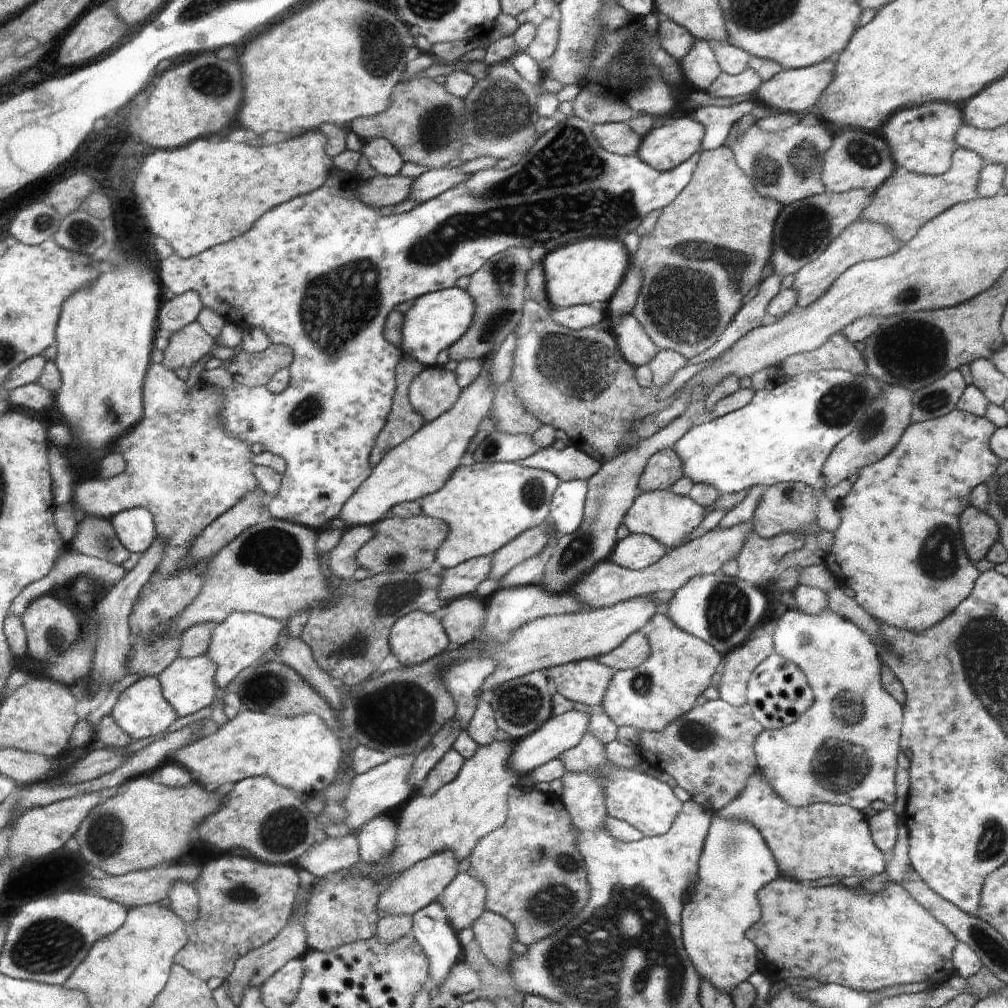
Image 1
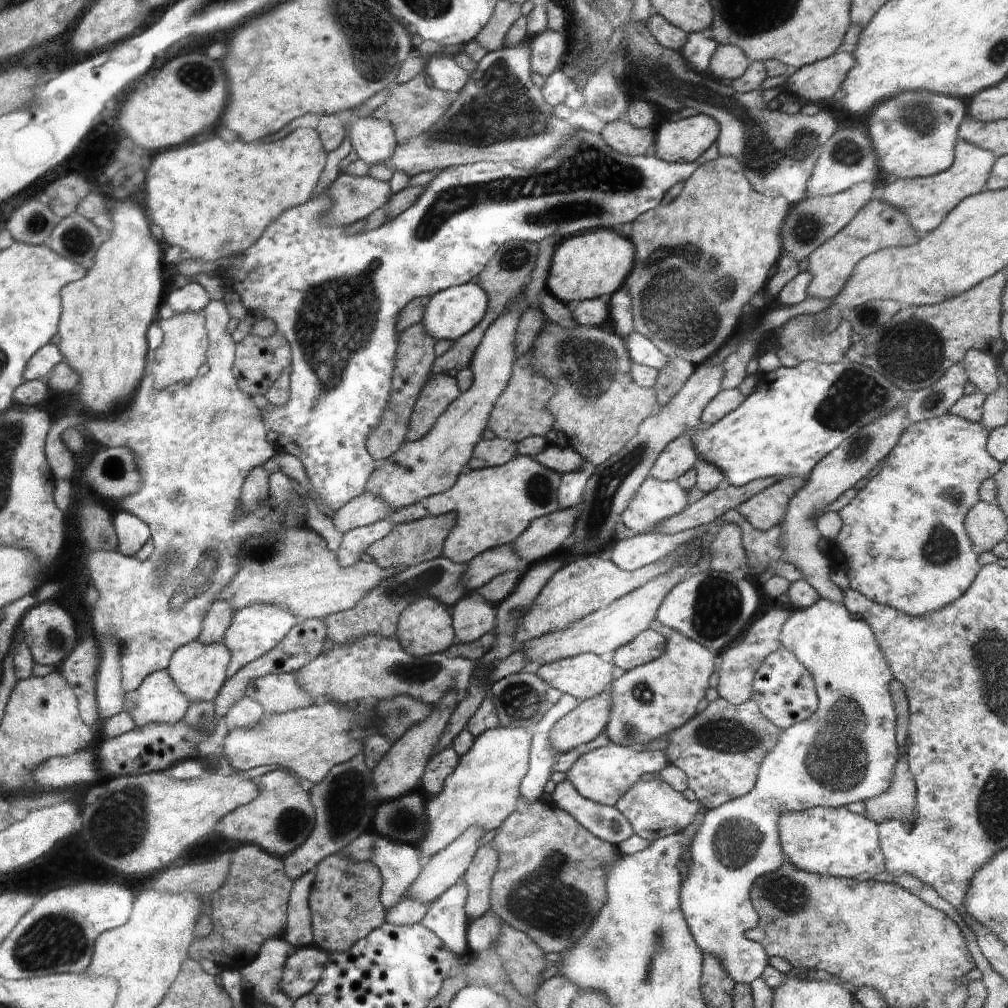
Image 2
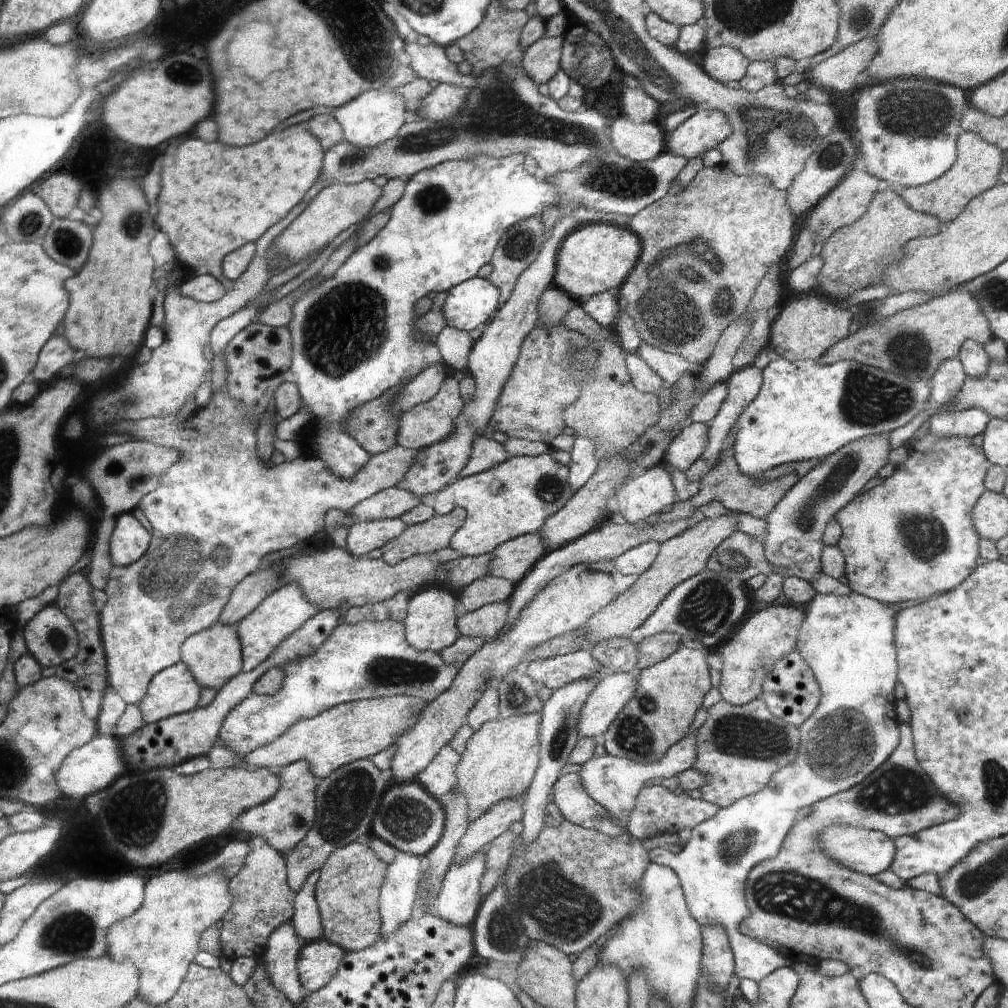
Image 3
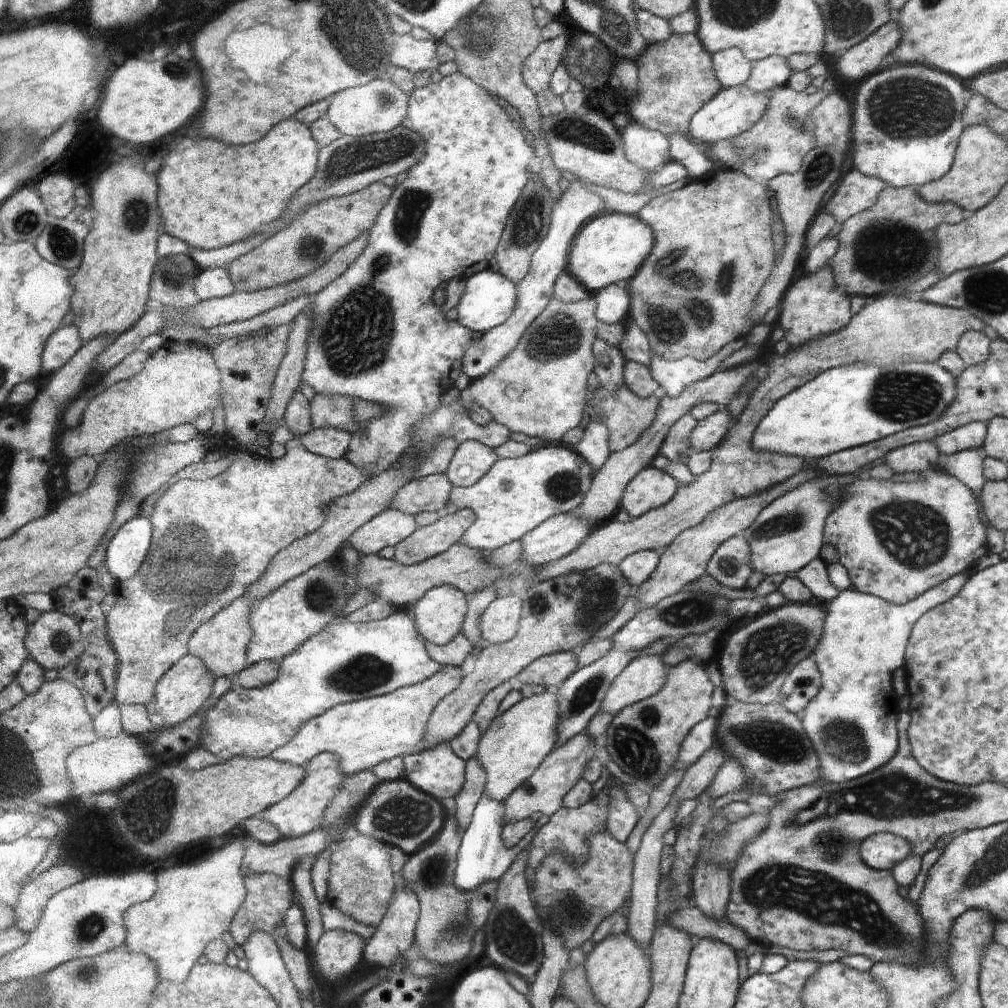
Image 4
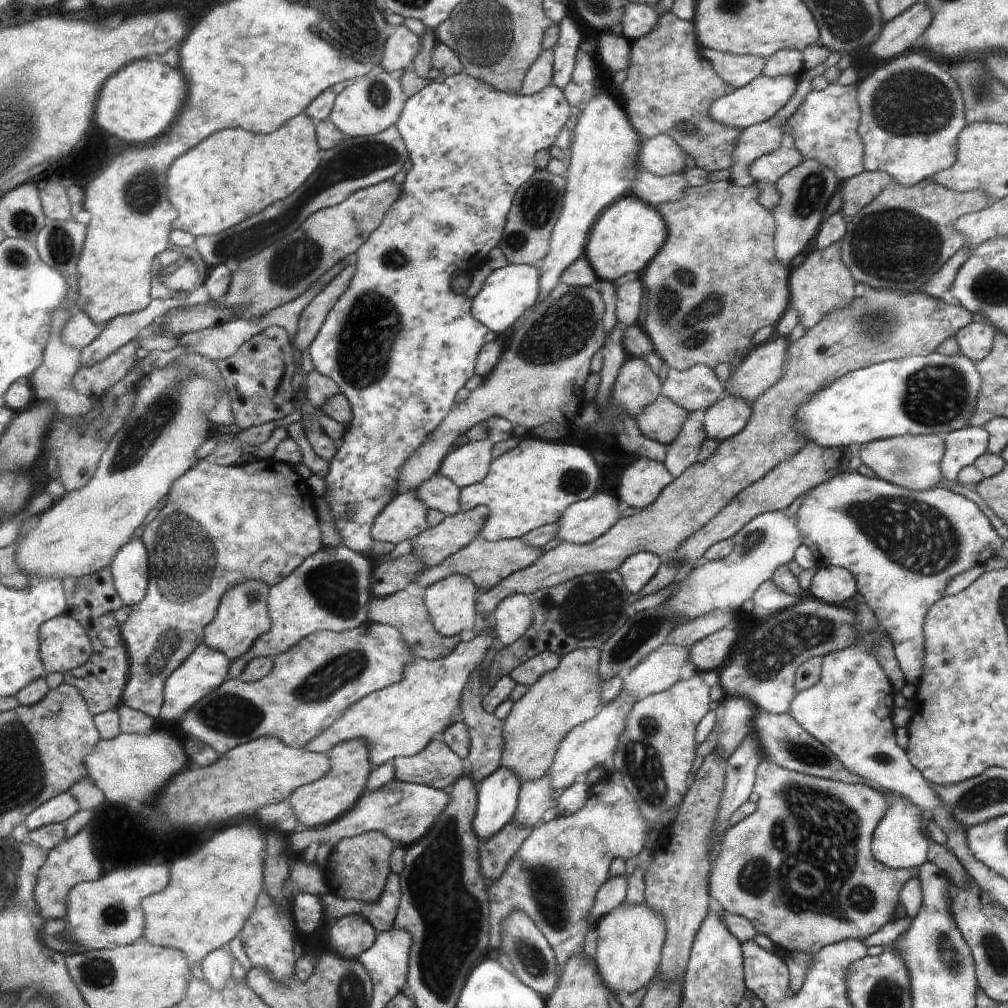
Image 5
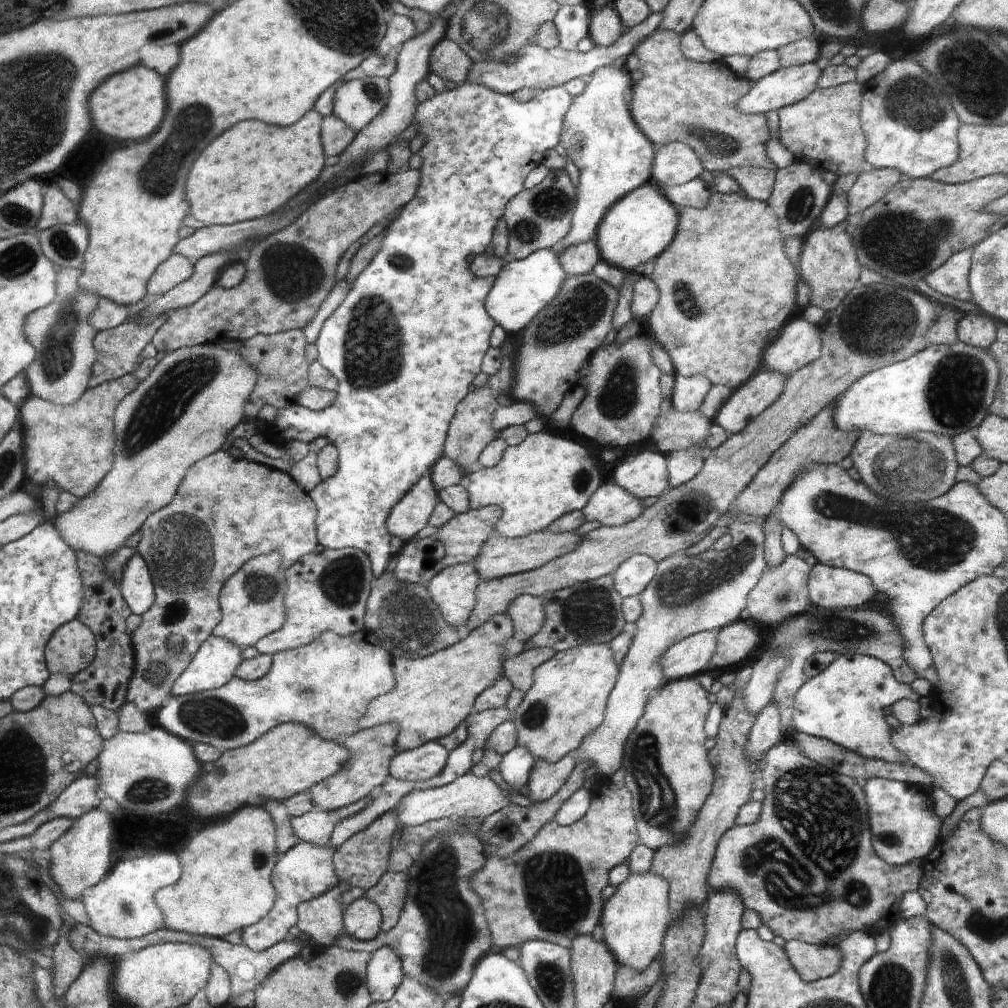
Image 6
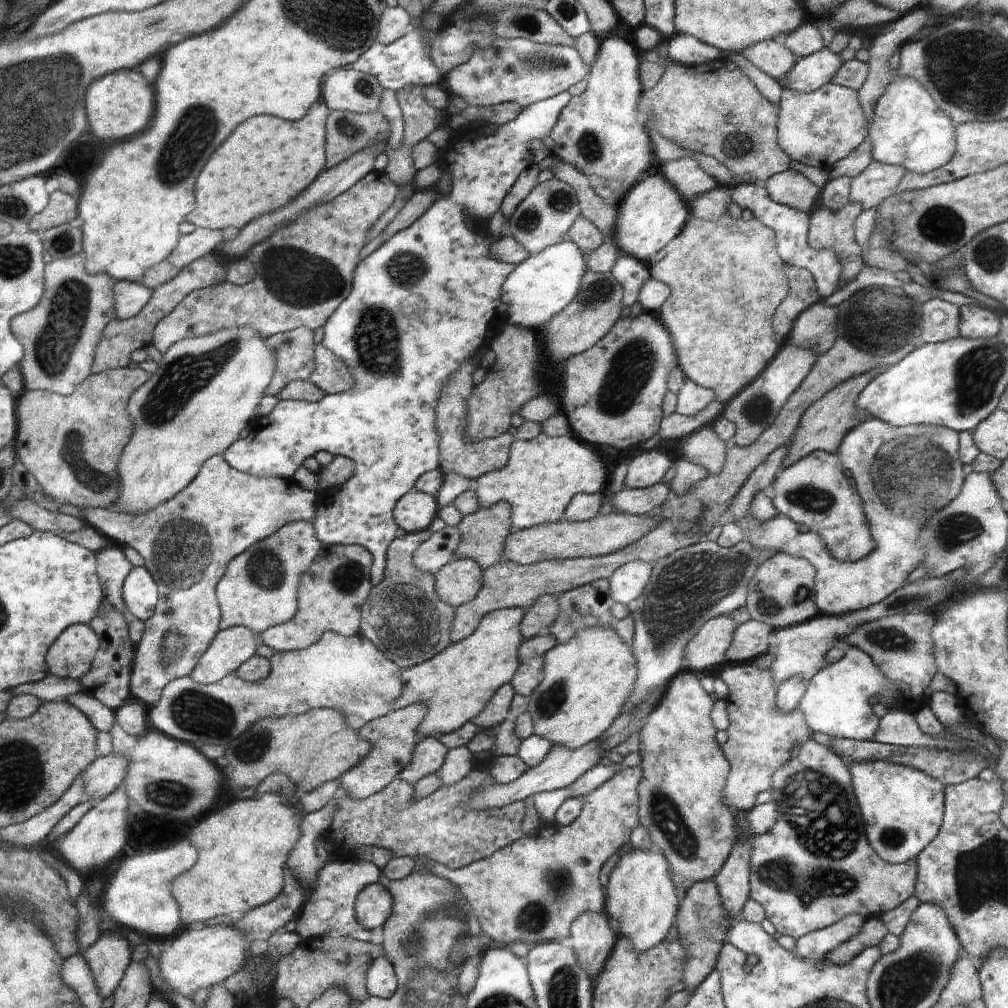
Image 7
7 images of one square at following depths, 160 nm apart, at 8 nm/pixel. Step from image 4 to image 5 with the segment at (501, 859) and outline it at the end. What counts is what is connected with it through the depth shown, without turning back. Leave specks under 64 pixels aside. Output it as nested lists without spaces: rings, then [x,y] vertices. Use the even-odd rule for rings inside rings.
[[[504,765],[477,784],[477,814],[473,829],[480,839],[493,836],[513,820],[521,784],[521,778]]]

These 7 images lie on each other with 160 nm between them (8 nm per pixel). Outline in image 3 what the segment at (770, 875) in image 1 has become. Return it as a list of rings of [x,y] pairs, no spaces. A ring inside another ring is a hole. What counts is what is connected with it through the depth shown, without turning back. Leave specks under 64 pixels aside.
[[[854,591],[847,595],[817,594],[805,607],[797,651],[813,670],[822,693],[816,710],[799,726],[801,746],[794,762],[777,770],[760,792],[723,807],[716,816],[693,826],[691,838],[683,850],[674,851],[670,847],[649,850],[650,862],[670,866],[677,871],[690,914],[703,926],[725,926],[735,960],[735,974],[740,980],[750,978],[759,983],[773,970],[793,963],[771,946],[755,941],[739,930],[740,924],[749,918],[744,902],[744,882],[750,870],[759,862],[777,856],[784,844],[785,834],[799,819],[801,809],[860,784],[896,752],[894,748],[901,740],[898,738],[898,720],[894,710],[894,686],[899,680],[895,630],[900,611],[898,606],[890,606],[890,603]]]

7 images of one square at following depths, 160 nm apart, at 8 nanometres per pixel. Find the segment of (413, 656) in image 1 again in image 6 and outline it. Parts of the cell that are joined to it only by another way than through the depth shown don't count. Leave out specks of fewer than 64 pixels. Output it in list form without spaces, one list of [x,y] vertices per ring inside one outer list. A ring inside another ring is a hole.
[[[472,563],[444,567],[428,584],[429,594],[432,596],[433,602],[440,607],[446,622],[454,628],[464,626],[469,622],[477,605],[476,586],[478,586],[478,574]]]

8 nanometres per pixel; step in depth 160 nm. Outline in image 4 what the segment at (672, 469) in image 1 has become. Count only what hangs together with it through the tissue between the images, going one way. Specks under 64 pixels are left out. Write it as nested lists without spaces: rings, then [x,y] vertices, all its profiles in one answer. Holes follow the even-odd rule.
[[[723,408],[704,420],[698,421],[689,436],[693,452],[716,448],[724,440],[733,420],[733,416]]]

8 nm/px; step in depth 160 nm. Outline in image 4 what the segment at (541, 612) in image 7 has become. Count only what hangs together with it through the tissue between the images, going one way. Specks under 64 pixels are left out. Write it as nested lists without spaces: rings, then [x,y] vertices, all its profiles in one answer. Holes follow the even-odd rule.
[[[514,595],[495,598],[480,617],[482,638],[492,644],[509,641],[519,629],[522,598]]]

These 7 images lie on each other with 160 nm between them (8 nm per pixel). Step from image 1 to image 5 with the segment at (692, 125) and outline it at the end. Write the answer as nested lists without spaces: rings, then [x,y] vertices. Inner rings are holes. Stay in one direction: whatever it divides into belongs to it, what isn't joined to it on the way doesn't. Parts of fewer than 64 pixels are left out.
[[[760,74],[733,93],[717,98],[710,105],[709,116],[724,126],[736,127],[740,130],[748,128],[772,118],[792,98],[798,83],[798,76],[780,75],[770,78]]]

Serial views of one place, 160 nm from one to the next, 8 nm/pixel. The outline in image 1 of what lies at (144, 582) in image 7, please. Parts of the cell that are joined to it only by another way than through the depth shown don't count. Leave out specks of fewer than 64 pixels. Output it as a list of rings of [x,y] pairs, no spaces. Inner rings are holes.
[[[136,507],[112,518],[122,542],[132,552],[145,553],[157,539],[157,520],[151,510]]]

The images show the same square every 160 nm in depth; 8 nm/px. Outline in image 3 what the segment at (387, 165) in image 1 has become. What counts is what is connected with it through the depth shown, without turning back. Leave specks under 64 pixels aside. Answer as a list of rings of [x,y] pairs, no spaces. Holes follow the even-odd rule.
[[[361,90],[352,101],[330,109],[329,113],[342,126],[344,140],[363,149],[377,148],[378,145],[393,139],[409,119],[405,108],[405,98],[394,90]]]

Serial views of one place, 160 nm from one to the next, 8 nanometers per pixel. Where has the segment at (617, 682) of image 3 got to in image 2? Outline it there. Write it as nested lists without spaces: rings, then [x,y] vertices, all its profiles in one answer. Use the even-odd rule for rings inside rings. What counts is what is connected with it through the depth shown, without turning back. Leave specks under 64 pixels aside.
[[[608,689],[600,696],[583,700],[560,717],[550,729],[549,741],[553,753],[560,754],[581,748],[605,730],[611,711]]]

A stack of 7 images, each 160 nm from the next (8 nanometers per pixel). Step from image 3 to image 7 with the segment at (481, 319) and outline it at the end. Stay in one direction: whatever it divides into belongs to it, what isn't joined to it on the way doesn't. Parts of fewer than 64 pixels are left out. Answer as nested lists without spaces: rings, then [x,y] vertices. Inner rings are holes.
[[[558,242],[542,253],[530,255],[521,265],[516,265],[502,286],[501,300],[507,324],[535,329],[557,317],[580,293],[581,283],[588,272],[586,255],[574,242]]]

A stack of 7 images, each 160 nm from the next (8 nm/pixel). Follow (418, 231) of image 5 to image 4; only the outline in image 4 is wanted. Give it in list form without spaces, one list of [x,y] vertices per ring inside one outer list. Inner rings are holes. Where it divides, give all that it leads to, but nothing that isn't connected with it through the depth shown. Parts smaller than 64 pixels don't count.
[[[460,72],[453,73],[451,75],[443,77],[439,82],[430,83],[425,87],[419,87],[414,89],[413,92],[409,95],[409,112],[408,118],[406,118],[405,125],[406,127],[412,129],[413,131],[418,131],[418,134],[422,136],[422,140],[424,142],[424,152],[426,152],[426,148],[430,148],[430,154],[426,154],[426,162],[417,162],[416,165],[413,166],[412,169],[409,170],[407,178],[403,180],[403,182],[399,185],[395,186],[394,194],[392,200],[389,202],[388,205],[382,209],[381,216],[378,217],[377,224],[374,225],[374,228],[371,230],[370,240],[368,240],[366,248],[362,251],[362,254],[342,273],[342,276],[339,276],[334,282],[331,282],[329,285],[326,285],[318,294],[313,296],[313,303],[310,306],[310,312],[308,315],[311,316],[311,325],[309,328],[309,333],[307,336],[307,351],[305,354],[304,359],[304,366],[303,366],[303,373],[301,374],[301,382],[304,384],[308,384],[314,388],[316,393],[322,393],[325,395],[344,395],[349,396],[355,399],[362,399],[371,403],[376,403],[380,407],[383,407],[385,411],[382,411],[377,417],[371,418],[369,421],[366,421],[361,426],[361,431],[356,431],[355,433],[351,434],[351,439],[346,449],[345,455],[343,456],[349,463],[352,463],[354,466],[361,467],[370,477],[382,474],[386,469],[392,468],[396,462],[400,461],[400,458],[406,454],[406,452],[413,446],[415,440],[415,434],[417,433],[417,426],[421,425],[422,421],[425,421],[427,418],[430,418],[440,406],[440,396],[442,396],[442,392],[448,388],[448,386],[452,387],[452,384],[455,384],[454,380],[458,378],[458,374],[463,372],[464,370],[464,358],[466,352],[468,352],[468,344],[472,344],[470,342],[470,338],[472,338],[472,330],[466,328],[464,325],[461,325],[457,320],[451,321],[448,320],[447,312],[442,310],[440,306],[436,306],[434,304],[434,300],[432,300],[432,294],[434,294],[434,290],[438,288],[438,290],[442,287],[442,284],[446,284],[448,281],[452,281],[453,278],[463,278],[467,279],[471,277],[473,274],[480,272],[481,270],[488,269],[488,264],[490,264],[490,260],[492,257],[496,256],[497,246],[501,242],[501,237],[504,236],[505,226],[508,224],[509,218],[508,214],[510,214],[510,210],[512,210],[512,206],[514,206],[514,202],[518,200],[518,196],[520,196],[520,192],[522,192],[522,188],[524,188],[524,184],[526,184],[526,180],[530,178],[530,172],[528,172],[528,152],[530,152],[530,144],[526,142],[526,138],[532,138],[531,134],[528,132],[526,126],[522,121],[519,121],[516,114],[513,117],[512,108],[510,110],[510,116],[504,112],[504,108],[496,99],[496,96],[493,96],[489,91],[485,88],[478,86],[477,83],[473,81],[473,79],[469,79],[466,75],[463,75]]]

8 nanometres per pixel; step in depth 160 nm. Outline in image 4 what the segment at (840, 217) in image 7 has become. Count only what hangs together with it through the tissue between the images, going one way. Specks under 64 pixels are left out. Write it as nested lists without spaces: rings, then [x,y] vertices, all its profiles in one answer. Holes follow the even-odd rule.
[[[829,264],[820,268],[813,273],[806,273],[798,278],[796,282],[790,284],[789,288],[783,294],[780,302],[781,310],[774,326],[781,326],[784,329],[784,340],[789,343],[789,348],[801,348],[802,345],[809,344],[810,341],[816,340],[818,337],[825,336],[828,333],[836,333],[840,329],[844,329],[850,322],[850,295],[838,286],[835,274]]]

